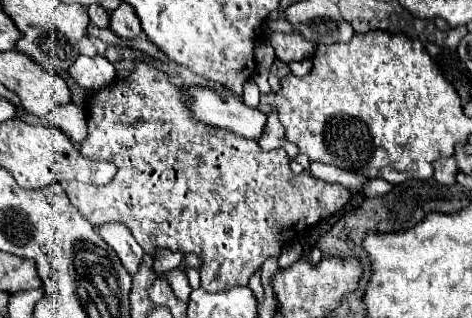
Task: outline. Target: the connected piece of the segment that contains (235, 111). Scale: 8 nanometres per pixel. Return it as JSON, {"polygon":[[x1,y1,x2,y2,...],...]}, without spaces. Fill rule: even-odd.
{"polygon":[[185,88,187,104,197,120,231,130,239,136,259,140,267,126,267,116,259,108,245,106,237,96,225,96,211,88]]}

